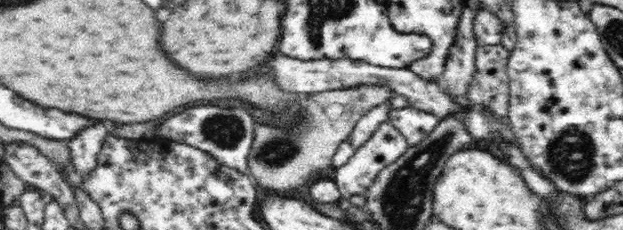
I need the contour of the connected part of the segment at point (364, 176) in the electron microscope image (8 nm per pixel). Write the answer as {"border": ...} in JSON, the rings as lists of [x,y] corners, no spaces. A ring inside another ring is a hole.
{"border":[[[386,121],[383,124],[379,124],[377,130],[371,134],[371,138],[357,147],[357,150],[349,156],[349,160],[347,160],[341,168],[332,172],[332,177],[337,183],[343,198],[347,199],[355,196],[355,194],[365,194],[366,188],[371,186],[373,178],[375,178],[387,164],[395,162],[397,157],[405,154],[409,146],[410,144],[407,142],[407,139],[391,123]]]}

